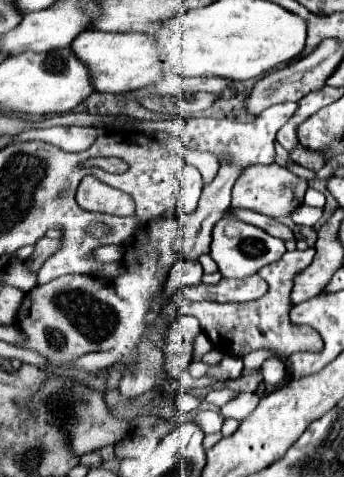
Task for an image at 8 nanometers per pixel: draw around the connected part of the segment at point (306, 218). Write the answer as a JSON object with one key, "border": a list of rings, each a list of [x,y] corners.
{"border":[[[301,205],[297,211],[293,211],[291,221],[295,225],[305,225],[305,227],[313,227],[319,217],[323,217],[323,209],[321,207],[309,207],[309,205]]]}

